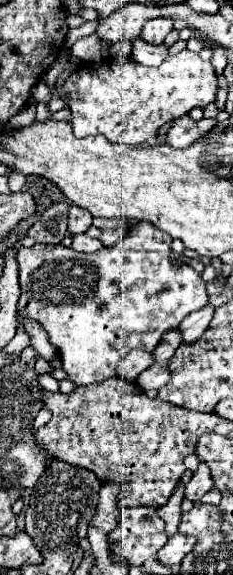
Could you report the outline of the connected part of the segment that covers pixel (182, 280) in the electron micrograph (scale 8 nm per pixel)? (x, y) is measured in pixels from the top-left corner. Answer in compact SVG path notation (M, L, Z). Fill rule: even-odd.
M145 221L133 225L119 245L109 249L103 247L95 253L77 253L71 247L43 243L23 247L17 255L21 285L17 311L45 329L51 345L63 361L63 371L73 383L89 385L111 379L117 375L119 361L129 351L153 351L167 329L179 327L189 313L207 305L205 281L201 275L189 265L175 265L171 255L171 237L167 237L167 233L159 233L159 229Z

